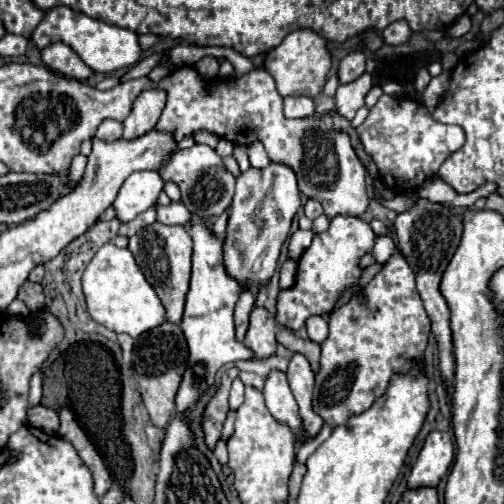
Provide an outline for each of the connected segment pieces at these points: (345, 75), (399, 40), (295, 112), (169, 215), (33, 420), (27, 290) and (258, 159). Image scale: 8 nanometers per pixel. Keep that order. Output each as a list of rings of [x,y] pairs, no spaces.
[[[352,51],[342,59],[338,67],[338,79],[340,83],[350,83],[364,71],[366,71],[366,55],[362,51]]]
[[[400,19],[400,21],[390,23],[390,25],[382,31],[382,35],[384,35],[384,41],[386,41],[388,45],[402,45],[402,43],[410,41],[412,29],[410,29],[410,25],[408,25],[406,19]]]
[[[284,97],[284,105],[286,105],[286,117],[308,117],[316,109],[312,97]]]
[[[170,203],[166,207],[158,205],[156,211],[158,211],[158,221],[164,223],[164,225],[178,225],[178,223],[186,225],[192,219],[190,211],[182,203]]]
[[[44,405],[28,407],[28,423],[46,431],[46,433],[56,433],[60,429],[58,413],[50,407],[44,407]]]
[[[26,281],[26,283],[18,289],[18,299],[24,301],[32,313],[44,309],[44,303],[46,303],[42,285],[40,285],[40,283],[34,283],[34,281]]]
[[[252,143],[252,147],[248,147],[248,159],[250,159],[250,165],[254,169],[264,169],[270,163],[262,143]]]

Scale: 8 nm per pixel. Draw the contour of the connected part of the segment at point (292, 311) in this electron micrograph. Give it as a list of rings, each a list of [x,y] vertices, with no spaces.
[[[338,215],[330,221],[330,229],[314,235],[312,245],[302,253],[298,261],[298,271],[294,285],[282,289],[278,293],[276,303],[276,321],[292,331],[306,327],[306,321],[312,315],[328,315],[334,311],[338,299],[354,287],[362,277],[360,257],[372,251],[374,247],[374,231],[368,221],[360,217],[344,217]]]

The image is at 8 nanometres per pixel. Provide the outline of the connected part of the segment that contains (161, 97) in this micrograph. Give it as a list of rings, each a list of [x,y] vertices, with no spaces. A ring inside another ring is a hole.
[[[160,89],[142,91],[132,107],[132,113],[128,115],[128,119],[124,119],[122,139],[132,141],[132,139],[138,139],[138,137],[146,135],[148,131],[152,131],[160,117],[160,111],[164,109],[164,103],[166,103],[164,91],[160,91]]]

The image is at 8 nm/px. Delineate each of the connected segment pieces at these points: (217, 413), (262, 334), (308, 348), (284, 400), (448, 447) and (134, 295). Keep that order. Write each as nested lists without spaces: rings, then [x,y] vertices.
[[[228,369],[224,375],[222,375],[222,383],[218,387],[218,393],[214,395],[214,399],[210,401],[210,405],[206,407],[204,411],[204,417],[202,417],[202,425],[204,425],[204,433],[206,433],[206,443],[210,449],[214,449],[216,441],[220,439],[222,435],[222,425],[224,425],[224,419],[226,419],[226,413],[228,413],[228,391],[230,391],[230,385],[232,381],[238,377],[238,369]]]
[[[254,307],[250,313],[250,327],[244,337],[244,345],[250,347],[260,359],[276,353],[276,335],[278,325],[274,315],[266,307]]]
[[[278,339],[278,343],[282,343],[286,349],[302,353],[308,357],[312,369],[318,373],[320,369],[320,345],[314,341],[302,341],[302,339]]]
[[[272,371],[266,377],[266,385],[262,391],[264,399],[266,399],[266,407],[270,409],[272,417],[284,425],[290,427],[290,431],[294,433],[298,443],[304,443],[308,439],[306,431],[304,431],[304,421],[298,413],[296,407],[296,399],[292,399],[292,391],[288,387],[286,381],[286,373],[282,371]]]
[[[432,431],[428,433],[424,447],[408,477],[408,487],[436,487],[438,481],[448,473],[454,461],[454,443],[450,433]]]
[[[114,243],[100,247],[82,275],[82,289],[92,319],[114,333],[126,333],[136,339],[144,331],[150,331],[166,321],[166,309],[154,287],[136,265],[130,249],[120,249]]]

